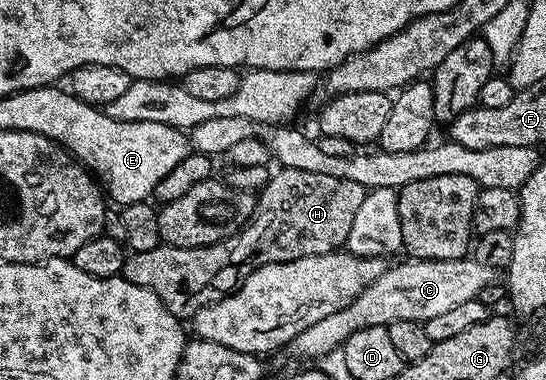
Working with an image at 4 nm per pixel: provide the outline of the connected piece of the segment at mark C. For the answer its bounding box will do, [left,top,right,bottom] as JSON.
[288,259,498,362]

